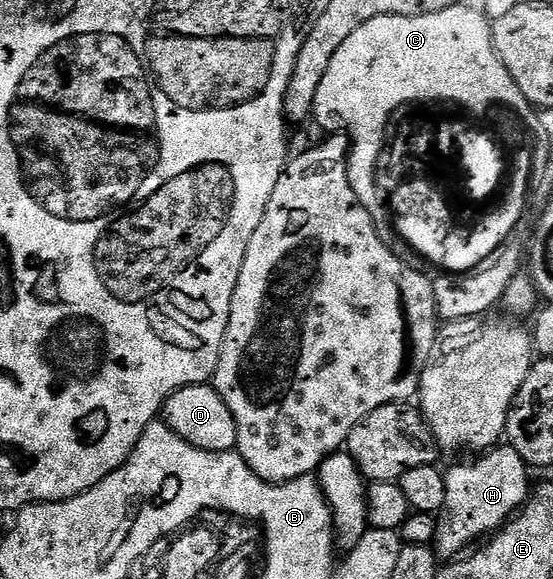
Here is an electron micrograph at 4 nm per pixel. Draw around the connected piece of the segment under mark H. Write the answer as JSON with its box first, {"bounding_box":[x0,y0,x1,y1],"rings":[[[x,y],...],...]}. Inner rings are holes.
{"bounding_box":[432,444,532,559],"rings":[[[499,444],[474,456],[471,462],[458,462],[451,470],[447,469],[444,508],[436,515],[438,523],[432,543],[439,559],[457,559],[475,544],[497,534],[530,497],[532,481],[529,473],[520,452],[508,444]]]}

